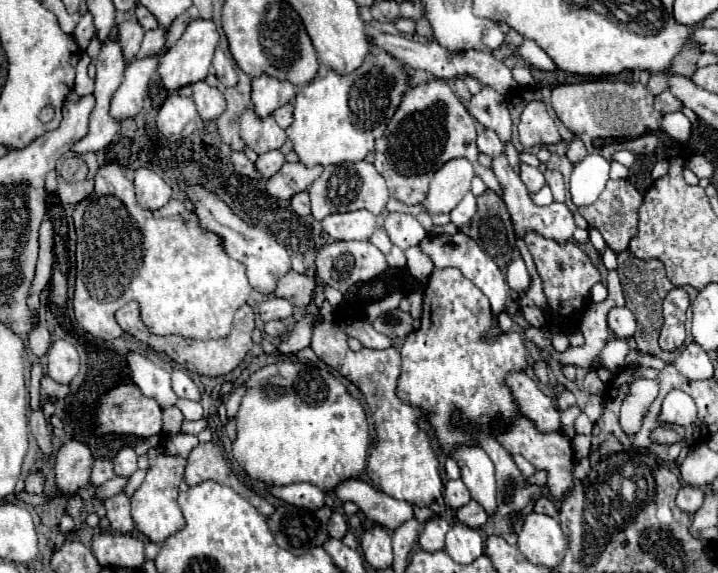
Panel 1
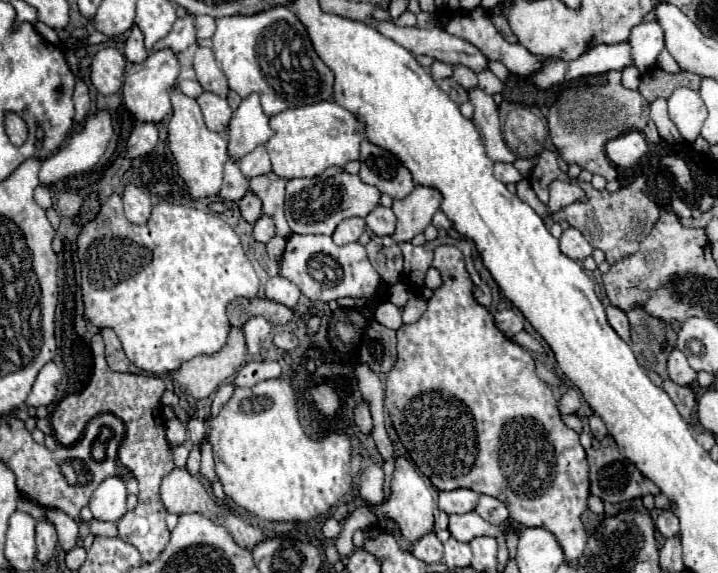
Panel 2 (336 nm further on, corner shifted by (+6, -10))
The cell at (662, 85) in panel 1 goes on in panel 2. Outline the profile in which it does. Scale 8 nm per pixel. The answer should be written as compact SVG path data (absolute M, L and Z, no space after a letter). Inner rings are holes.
M653 68L651 72L643 74L641 84L639 84L639 92L647 102L653 102L657 98L669 98L673 94L675 88L687 86L691 90L699 90L701 78L691 74L691 72L677 72L677 74L669 74L661 68Z

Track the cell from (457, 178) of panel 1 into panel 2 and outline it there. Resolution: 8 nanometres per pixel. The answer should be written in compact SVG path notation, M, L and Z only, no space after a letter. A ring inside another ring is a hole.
M415 186L409 196L393 200L397 226L391 238L395 242L409 242L415 234L421 234L431 224L431 218L439 210L439 204L441 194L435 188L427 186Z

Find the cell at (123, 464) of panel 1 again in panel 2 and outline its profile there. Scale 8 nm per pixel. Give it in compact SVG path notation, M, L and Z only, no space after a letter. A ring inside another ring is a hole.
M111 476L111 478L105 478L99 484L99 488L91 494L89 508L95 520L117 522L127 512L125 500L127 500L127 492L125 492L123 480L119 476Z

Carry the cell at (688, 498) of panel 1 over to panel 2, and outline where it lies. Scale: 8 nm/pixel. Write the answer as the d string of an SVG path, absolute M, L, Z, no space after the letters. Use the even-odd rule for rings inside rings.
M661 510L655 516L655 528L657 528L657 532L661 532L661 536L671 538L671 536L679 534L679 520L671 510Z

